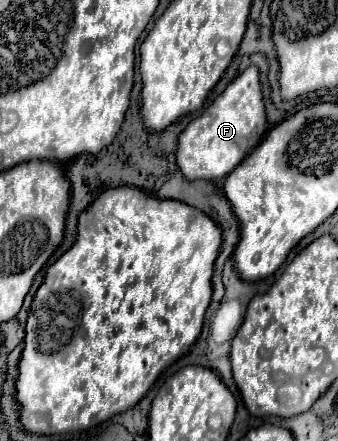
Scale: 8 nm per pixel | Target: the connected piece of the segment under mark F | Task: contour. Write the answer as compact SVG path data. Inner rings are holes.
M252 65L244 73L240 73L216 99L214 103L194 121L178 137L176 163L186 181L196 179L224 179L252 149L264 139L268 131L268 119L262 99L260 75Z

